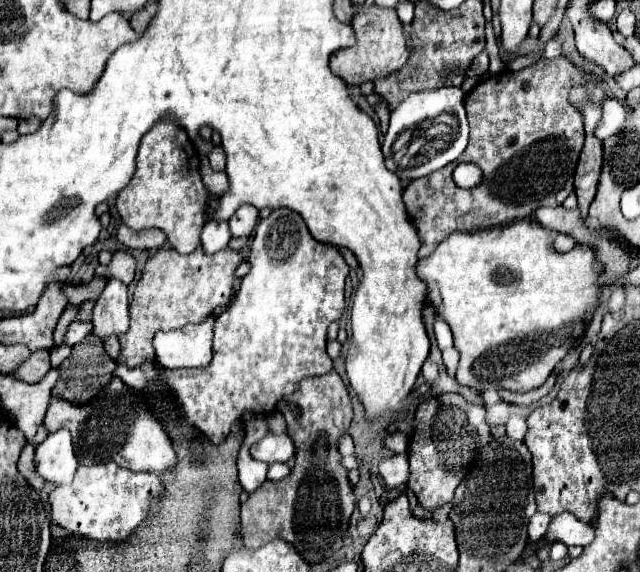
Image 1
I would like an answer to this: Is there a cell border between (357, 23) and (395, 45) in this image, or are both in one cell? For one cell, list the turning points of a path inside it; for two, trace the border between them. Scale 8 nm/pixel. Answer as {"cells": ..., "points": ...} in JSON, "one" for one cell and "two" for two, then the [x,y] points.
{"cells":"one","points":[[374,59],[395,48]]}

